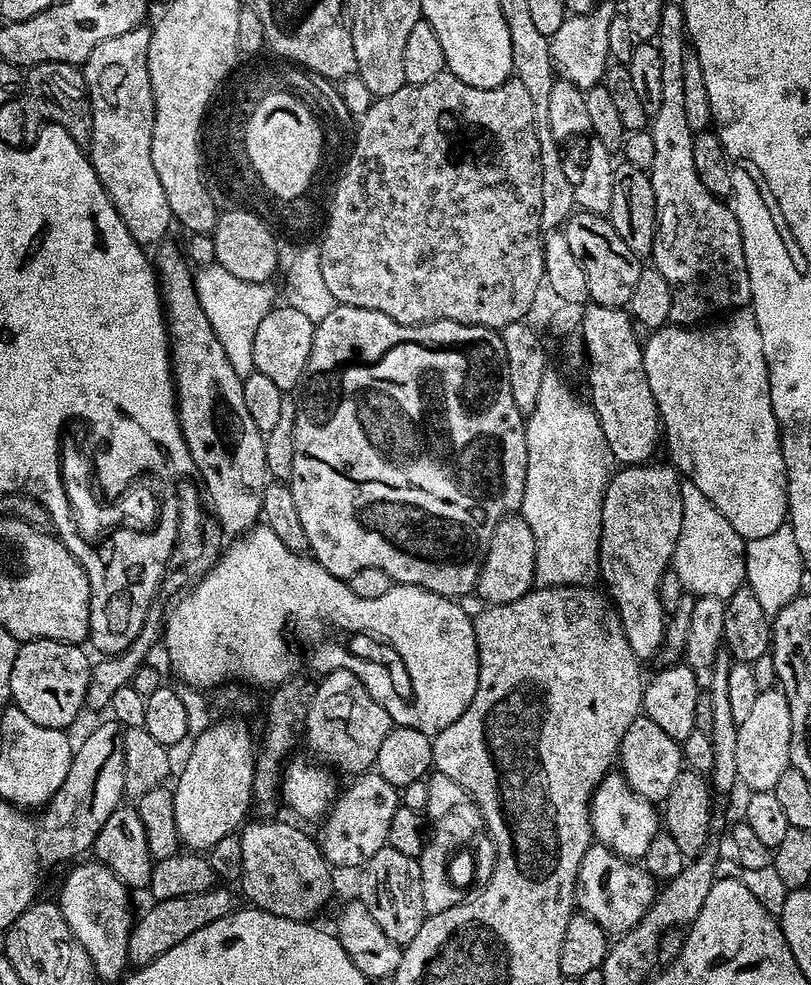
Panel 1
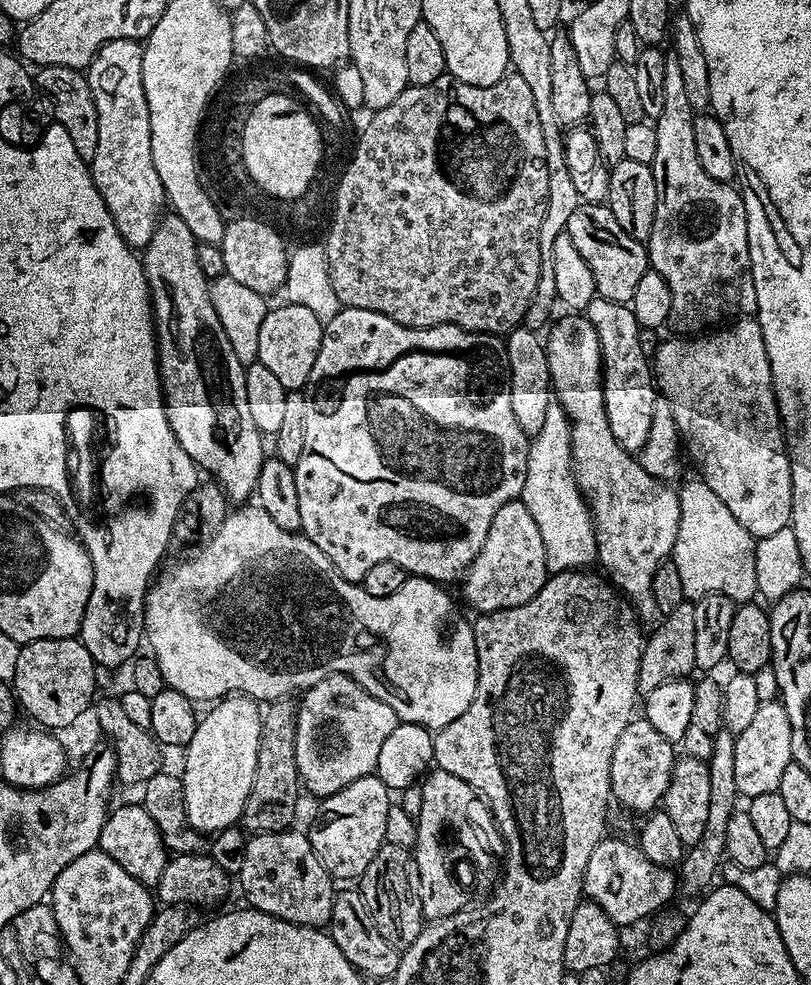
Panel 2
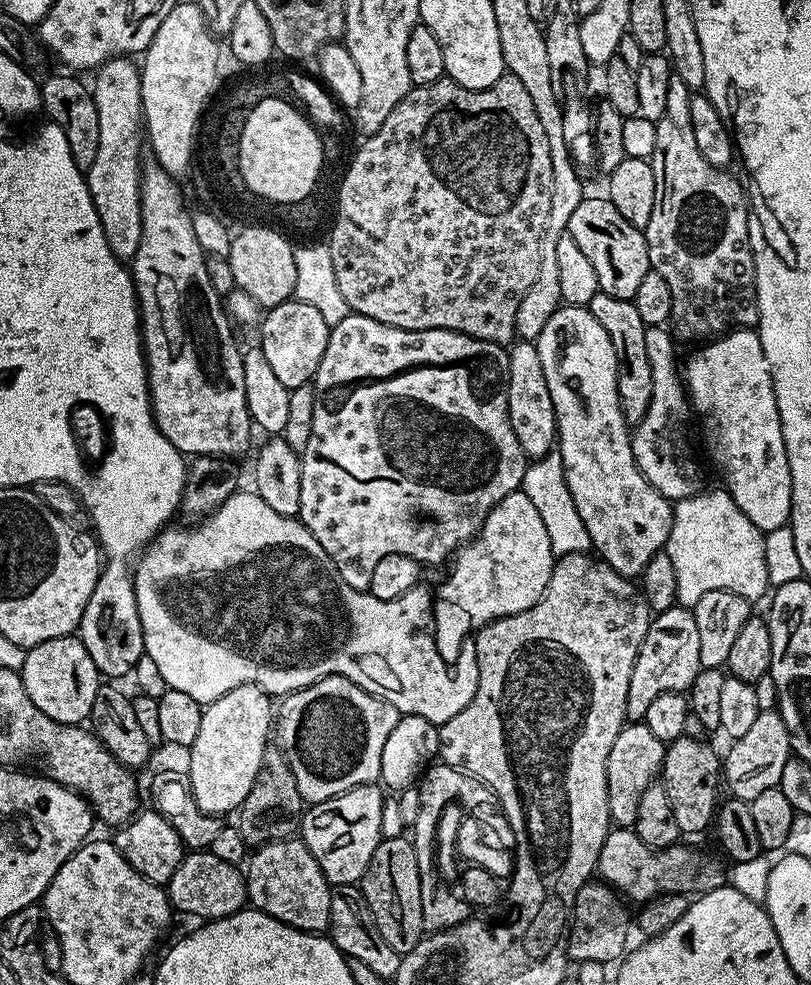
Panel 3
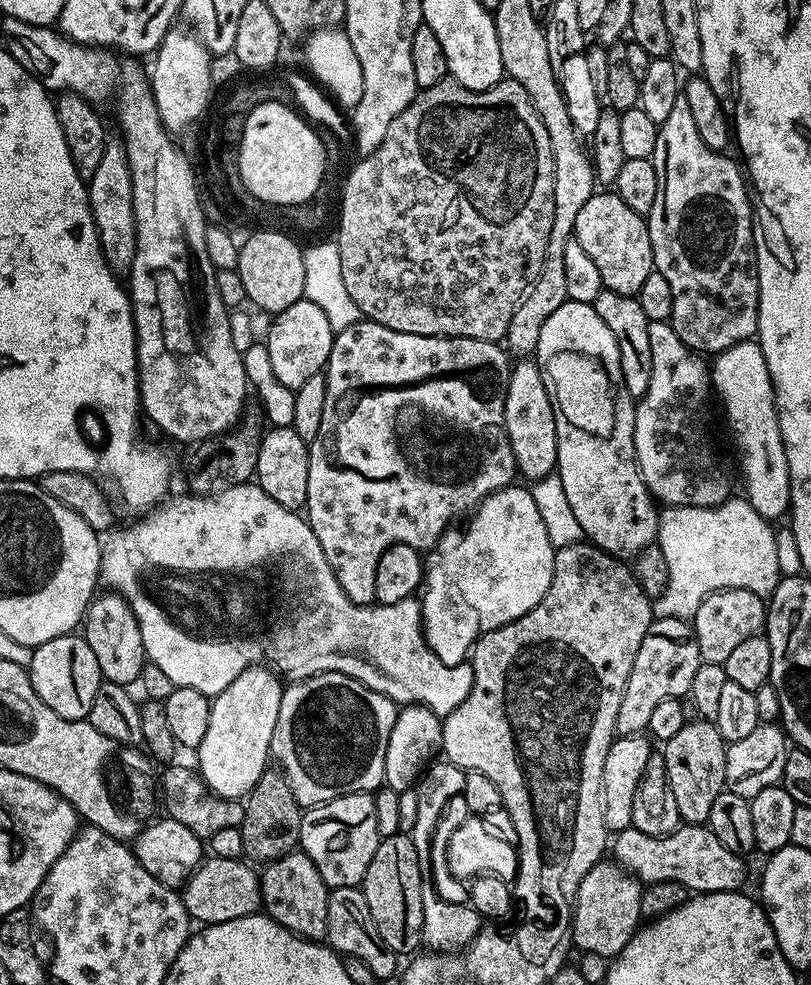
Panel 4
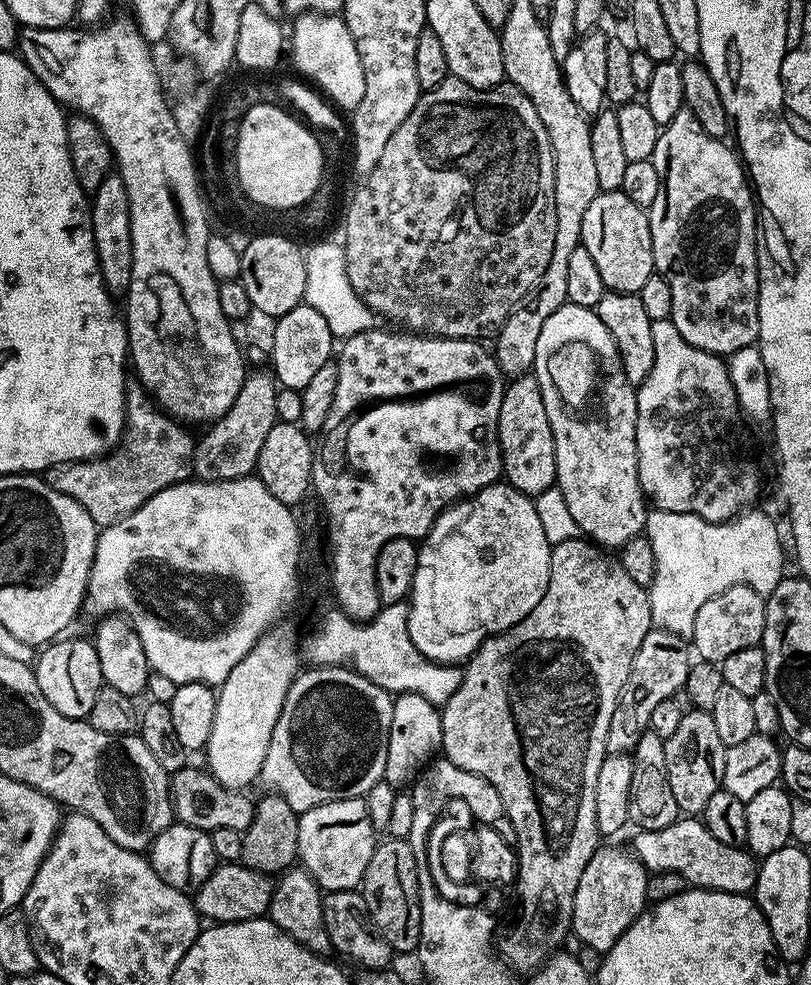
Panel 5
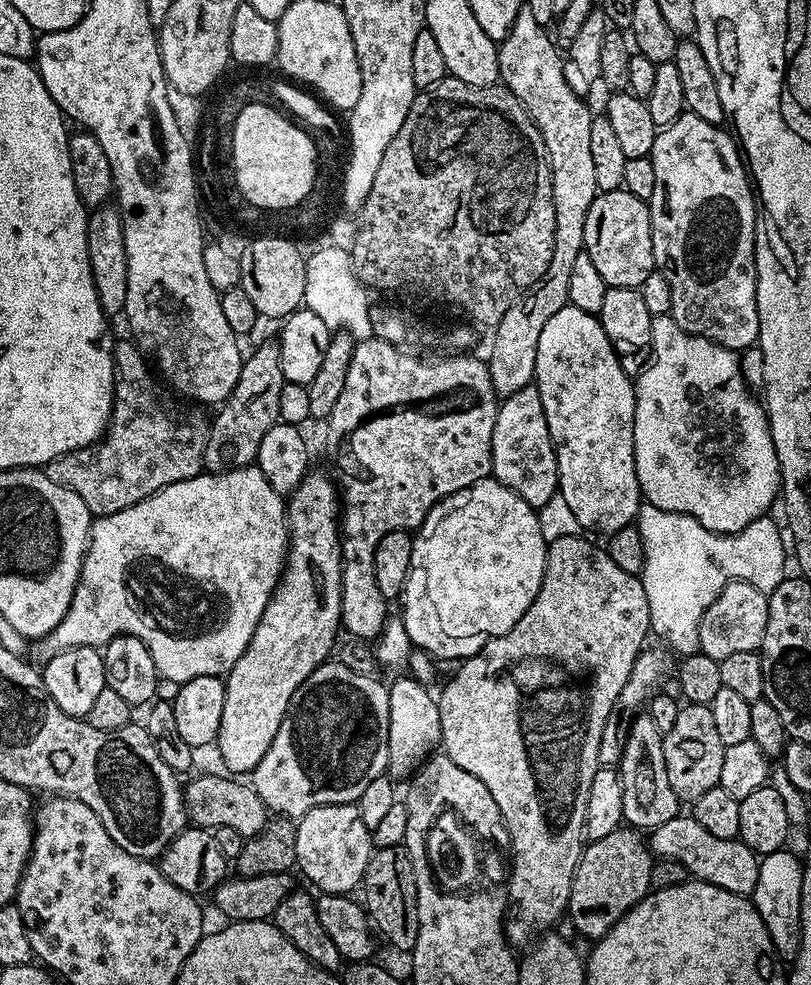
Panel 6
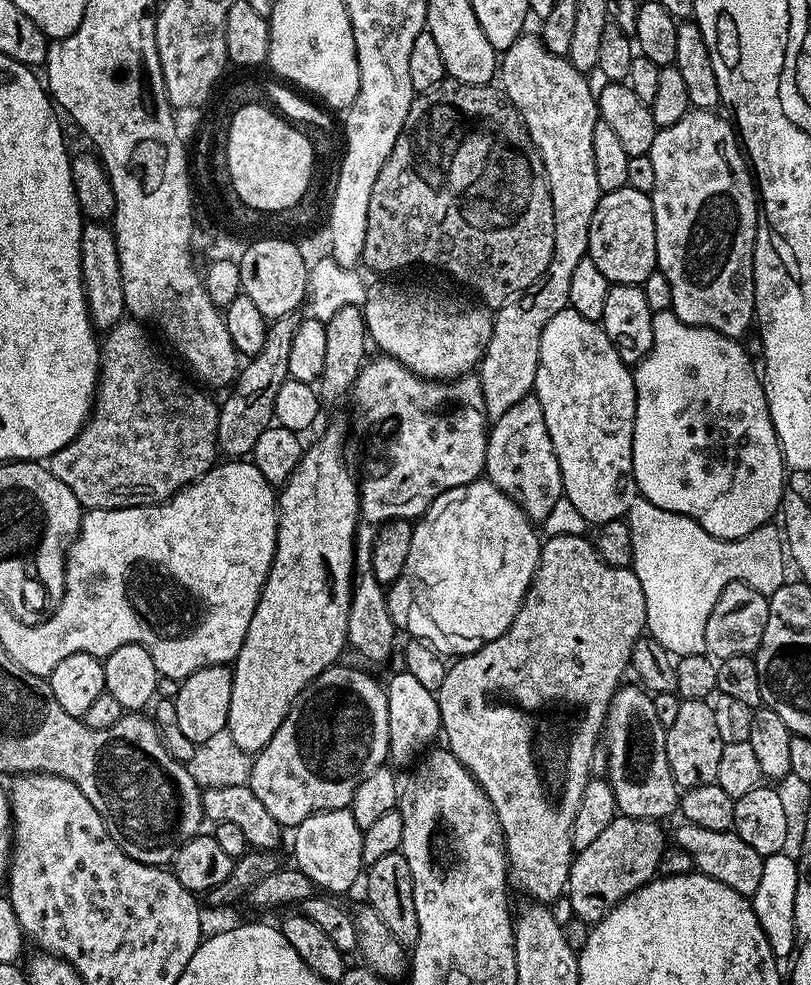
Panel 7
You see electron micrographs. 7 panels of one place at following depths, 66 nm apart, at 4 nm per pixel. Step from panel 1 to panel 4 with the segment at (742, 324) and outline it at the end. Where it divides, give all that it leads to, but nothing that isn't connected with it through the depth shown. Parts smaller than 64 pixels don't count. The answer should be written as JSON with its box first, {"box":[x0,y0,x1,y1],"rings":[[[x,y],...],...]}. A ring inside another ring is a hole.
{"box":[710,339,790,522],"rings":[[[755,339],[738,342],[725,352],[717,352],[710,364],[712,391],[720,399],[744,475],[743,495],[764,520],[776,522],[789,511],[790,470],[776,413],[776,391],[759,343]]]}

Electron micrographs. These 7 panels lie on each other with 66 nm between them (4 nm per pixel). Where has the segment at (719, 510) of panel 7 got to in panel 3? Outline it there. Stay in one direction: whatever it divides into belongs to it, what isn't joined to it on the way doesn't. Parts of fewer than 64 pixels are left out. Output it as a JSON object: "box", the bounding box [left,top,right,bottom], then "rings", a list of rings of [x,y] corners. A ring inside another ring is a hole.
{"box":[632,326,702,501],"rings":[[[661,326],[658,328],[650,328],[646,330],[646,358],[650,358],[650,378],[652,379],[652,393],[650,394],[650,406],[646,410],[646,414],[641,418],[639,424],[635,425],[632,432],[632,449],[634,450],[634,458],[636,459],[636,465],[638,470],[646,478],[646,482],[650,482],[650,486],[654,486],[654,490],[658,490],[658,494],[662,494],[666,499],[670,501],[681,500],[682,498],[690,498],[695,496],[697,492],[701,491],[702,484],[700,484],[700,464],[696,461],[696,456],[692,452],[687,452],[684,447],[687,446],[688,440],[688,416],[690,417],[690,401],[685,385],[682,383],[682,372],[678,367],[678,360],[676,364],[676,352],[672,349],[673,337],[670,335],[667,327]]]}

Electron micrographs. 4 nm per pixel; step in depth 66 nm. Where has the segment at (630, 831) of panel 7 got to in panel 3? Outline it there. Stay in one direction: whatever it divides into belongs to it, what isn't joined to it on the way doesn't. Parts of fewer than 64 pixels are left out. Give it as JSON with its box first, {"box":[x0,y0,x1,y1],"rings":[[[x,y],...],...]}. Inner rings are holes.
{"box":[568,882,630,966],"rings":[[[589,882],[582,886],[582,890],[578,890],[568,930],[569,961],[600,962],[608,966],[612,964],[611,960],[619,961],[625,955],[629,947],[630,912],[628,916],[623,903],[625,904],[625,901],[616,889],[603,882]]]}

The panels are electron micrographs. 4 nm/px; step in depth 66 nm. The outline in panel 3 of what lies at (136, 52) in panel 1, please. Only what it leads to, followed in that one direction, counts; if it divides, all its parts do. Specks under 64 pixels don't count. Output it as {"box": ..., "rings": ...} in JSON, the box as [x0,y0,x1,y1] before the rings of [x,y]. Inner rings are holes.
{"box":[86,56,145,262],"rings":[[[113,56],[105,60],[95,69],[96,84],[91,85],[92,97],[98,106],[98,155],[94,158],[94,166],[86,170],[86,179],[90,198],[94,202],[94,210],[98,210],[98,218],[102,222],[102,230],[106,234],[106,242],[110,242],[110,250],[118,259],[130,262],[138,254],[138,246],[142,242],[142,206],[140,205],[140,177],[142,175],[142,159],[140,160],[140,136],[145,135],[144,107],[142,106],[142,86],[137,61],[128,56]]]}

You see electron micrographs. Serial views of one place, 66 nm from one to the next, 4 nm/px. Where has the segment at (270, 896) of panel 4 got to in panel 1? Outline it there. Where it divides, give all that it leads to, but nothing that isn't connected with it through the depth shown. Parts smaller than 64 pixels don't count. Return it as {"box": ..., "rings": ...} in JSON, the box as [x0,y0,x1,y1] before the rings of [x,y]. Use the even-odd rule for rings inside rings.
{"box":[238,818,334,922],"rings":[[[260,818],[264,820],[256,820],[251,824],[251,822],[245,823],[243,825],[242,831],[239,833],[240,841],[242,842],[242,874],[240,875],[238,881],[238,887],[244,891],[244,896],[249,905],[253,908],[261,908],[266,910],[270,914],[278,914],[282,918],[290,918],[291,920],[303,920],[305,922],[311,921],[312,916],[316,916],[324,907],[328,904],[328,899],[332,896],[332,875],[334,875],[333,869],[330,867],[328,860],[322,853],[320,853],[320,845],[315,839],[312,840],[303,832],[300,828],[295,828],[292,824],[283,824],[280,820],[272,820],[276,818]]]}

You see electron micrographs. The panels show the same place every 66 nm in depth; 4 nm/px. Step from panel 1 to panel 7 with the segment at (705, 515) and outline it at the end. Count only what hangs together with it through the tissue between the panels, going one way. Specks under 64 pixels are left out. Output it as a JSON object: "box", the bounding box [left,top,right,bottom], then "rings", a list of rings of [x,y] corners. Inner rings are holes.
{"box":[626,498,786,657],"rings":[[[638,498],[630,506],[626,517],[630,530],[630,542],[633,543],[633,556],[630,565],[633,572],[636,573],[638,582],[642,582],[642,594],[646,594],[646,632],[649,637],[653,637],[657,643],[666,646],[667,650],[673,657],[688,656],[691,652],[706,653],[706,618],[710,618],[710,610],[714,610],[714,602],[718,602],[719,592],[726,590],[726,586],[730,586],[735,580],[740,580],[743,584],[749,584],[754,590],[758,590],[764,596],[772,596],[774,590],[778,590],[786,582],[784,576],[784,560],[786,564],[786,540],[782,535],[779,527],[775,528],[775,523],[769,522],[763,524],[758,530],[754,530],[750,534],[746,534],[737,540],[719,540],[710,534],[706,534],[706,530],[702,530],[702,526],[698,526],[698,522],[694,522],[690,518],[686,518],[682,514],[674,514],[670,510],[662,510],[662,506],[654,506],[654,502]]]}

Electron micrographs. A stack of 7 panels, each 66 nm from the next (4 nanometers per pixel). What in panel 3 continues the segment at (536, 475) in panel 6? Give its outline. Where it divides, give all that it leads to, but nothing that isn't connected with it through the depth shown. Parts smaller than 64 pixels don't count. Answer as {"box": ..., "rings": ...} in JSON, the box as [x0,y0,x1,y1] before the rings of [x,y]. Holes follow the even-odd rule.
{"box":[508,339,558,461],"rings":[[[517,339],[508,348],[508,417],[514,430],[514,438],[518,438],[529,461],[538,460],[553,451],[558,440],[554,402],[550,402],[550,386],[546,386],[542,361],[531,340]]]}

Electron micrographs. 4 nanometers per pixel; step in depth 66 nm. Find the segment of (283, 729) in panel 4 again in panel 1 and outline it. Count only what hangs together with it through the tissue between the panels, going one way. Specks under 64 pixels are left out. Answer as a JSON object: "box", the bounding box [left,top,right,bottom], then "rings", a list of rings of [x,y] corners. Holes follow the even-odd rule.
{"box":[302,670,394,774],"rings":[[[334,670],[321,680],[324,681],[316,684],[316,693],[310,702],[308,716],[304,719],[302,733],[303,739],[308,739],[308,748],[313,752],[311,755],[333,769],[341,768],[344,772],[352,772],[351,774],[369,771],[375,765],[378,750],[382,750],[382,742],[386,742],[386,734],[390,734],[394,727],[390,714],[386,714],[384,707],[371,696],[366,686],[362,686],[360,679],[350,670]]]}

